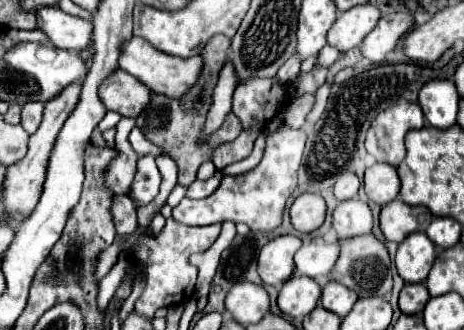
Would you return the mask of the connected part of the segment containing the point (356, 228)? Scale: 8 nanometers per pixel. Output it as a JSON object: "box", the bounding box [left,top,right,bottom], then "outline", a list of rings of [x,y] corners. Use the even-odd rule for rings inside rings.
{"box":[332,198,372,240],"outline":[[[358,198],[340,202],[336,206],[332,218],[334,218],[332,226],[340,240],[352,238],[352,236],[362,236],[372,230],[372,210],[368,208],[368,204],[360,202]]]}

